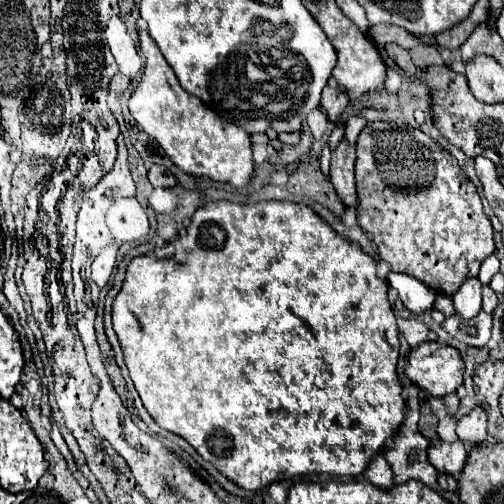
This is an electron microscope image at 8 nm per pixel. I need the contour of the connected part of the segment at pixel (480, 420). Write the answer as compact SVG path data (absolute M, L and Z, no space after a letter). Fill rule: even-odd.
M476 408L468 416L458 420L456 432L458 432L458 438L464 444L468 444L470 448L476 448L476 446L484 444L486 438L488 438L486 436L486 414L484 414L484 410Z

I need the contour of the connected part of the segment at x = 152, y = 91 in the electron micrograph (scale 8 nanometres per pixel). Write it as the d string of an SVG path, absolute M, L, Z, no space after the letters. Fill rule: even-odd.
M144 30L140 32L140 46L146 58L146 68L142 82L128 100L128 110L134 120L162 146L166 156L190 176L202 176L234 188L246 188L254 174L250 136L238 126L224 124L214 110L200 102L200 98L182 90L174 70Z

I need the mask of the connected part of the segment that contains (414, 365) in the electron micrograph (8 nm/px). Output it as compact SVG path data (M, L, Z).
M422 342L412 348L404 374L420 390L432 396L446 396L456 392L462 384L464 364L456 348L442 342Z

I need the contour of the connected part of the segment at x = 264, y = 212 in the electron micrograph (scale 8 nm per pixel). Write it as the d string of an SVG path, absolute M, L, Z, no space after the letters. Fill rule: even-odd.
M210 202L196 210L184 238L138 256L128 264L124 286L112 304L112 326L124 350L130 378L154 422L188 440L206 462L216 466L218 472L236 486L244 490L260 490L272 482L308 474L356 478L368 468L370 460L382 452L386 440L398 434L406 410L402 384L396 374L400 350L398 326L392 306L386 300L386 290L386 282L376 274L376 262L364 254L358 244L338 236L310 208L292 202L258 202L250 206Z

